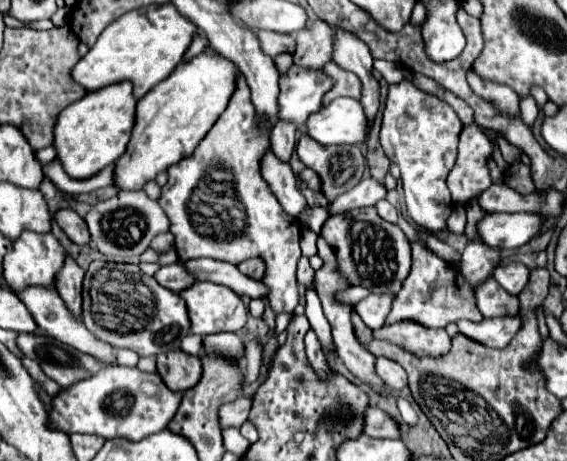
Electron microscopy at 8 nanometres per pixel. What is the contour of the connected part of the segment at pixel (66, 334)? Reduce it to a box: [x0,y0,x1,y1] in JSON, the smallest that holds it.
[19,287,115,365]

